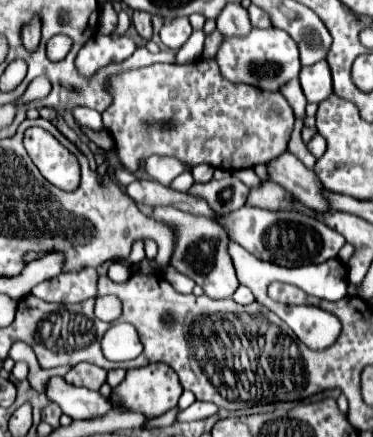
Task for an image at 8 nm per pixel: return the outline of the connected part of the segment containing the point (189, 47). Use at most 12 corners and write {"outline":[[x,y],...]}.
{"outline":[[193,30],[189,42],[175,54],[175,62],[201,58],[205,32]]}

